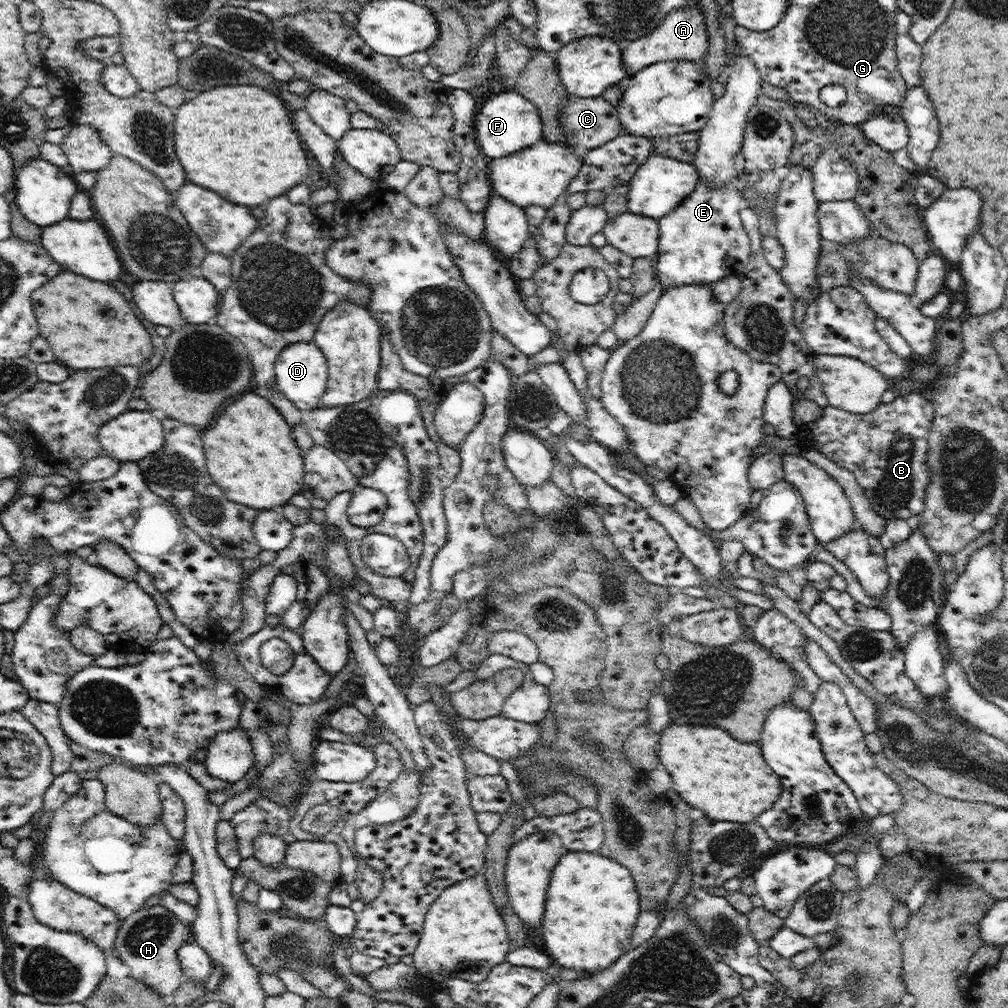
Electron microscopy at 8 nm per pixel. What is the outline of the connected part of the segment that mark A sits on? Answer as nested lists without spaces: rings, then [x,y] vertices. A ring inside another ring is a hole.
[[[683,6],[673,10],[650,34],[630,40],[622,46],[622,62],[630,76],[643,68],[664,60],[684,60],[703,63],[709,49],[705,18],[698,6]]]

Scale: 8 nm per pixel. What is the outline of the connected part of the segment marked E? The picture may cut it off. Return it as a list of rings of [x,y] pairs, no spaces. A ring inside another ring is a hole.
[[[699,178],[695,191],[670,214],[658,219],[659,249],[655,268],[663,290],[681,284],[710,284],[744,270],[751,253],[751,240],[739,212],[746,204],[737,184],[709,186]]]

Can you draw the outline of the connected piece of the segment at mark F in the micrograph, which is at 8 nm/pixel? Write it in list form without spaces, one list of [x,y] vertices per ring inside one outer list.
[[[498,88],[483,98],[476,112],[475,131],[481,152],[491,159],[528,148],[542,138],[543,124],[536,106],[515,90]]]

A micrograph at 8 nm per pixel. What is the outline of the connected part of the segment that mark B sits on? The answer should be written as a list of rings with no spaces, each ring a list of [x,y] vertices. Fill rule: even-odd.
[[[916,390],[903,397],[896,396],[890,403],[881,402],[878,408],[863,415],[826,405],[818,420],[806,424],[804,434],[808,432],[808,438],[812,440],[814,449],[855,476],[858,484],[864,489],[870,506],[882,518],[906,520],[914,514],[920,514],[925,507],[925,490],[931,479],[931,472],[927,466],[927,454],[930,452],[928,440],[933,420],[933,404],[921,391]]]

